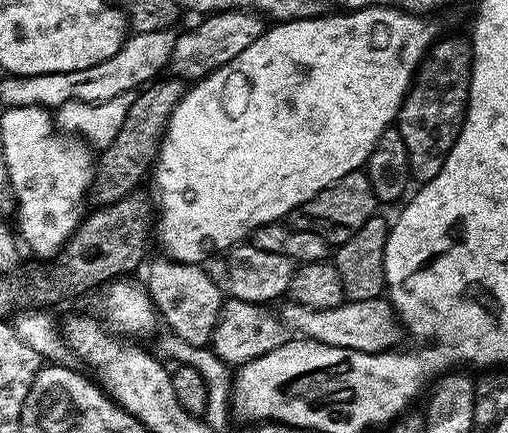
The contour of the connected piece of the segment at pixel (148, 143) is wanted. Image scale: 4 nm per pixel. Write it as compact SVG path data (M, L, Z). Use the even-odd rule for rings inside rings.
M178 78L163 79L156 79L136 95L133 106L129 106L129 114L125 114L125 122L121 122L121 130L117 130L117 138L113 138L113 142L98 153L89 193L90 199L96 200L96 205L121 202L121 198L142 185L139 183L143 175L152 171L155 158L159 155L159 144L163 141L163 132L185 91L184 81Z

